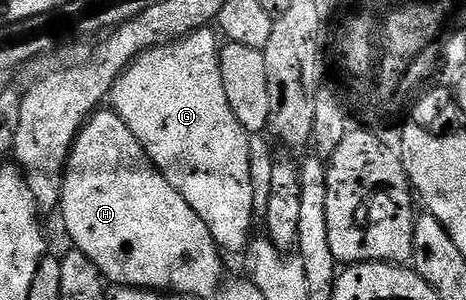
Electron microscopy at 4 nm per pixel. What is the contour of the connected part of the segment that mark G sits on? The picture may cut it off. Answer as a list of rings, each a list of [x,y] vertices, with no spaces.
[[[193,32],[184,40],[138,57],[113,89],[113,111],[129,126],[169,186],[209,226],[209,234],[220,249],[224,253],[239,252],[251,236],[255,211],[251,140],[237,122],[229,98],[225,98],[219,61],[221,40],[212,32]]]

